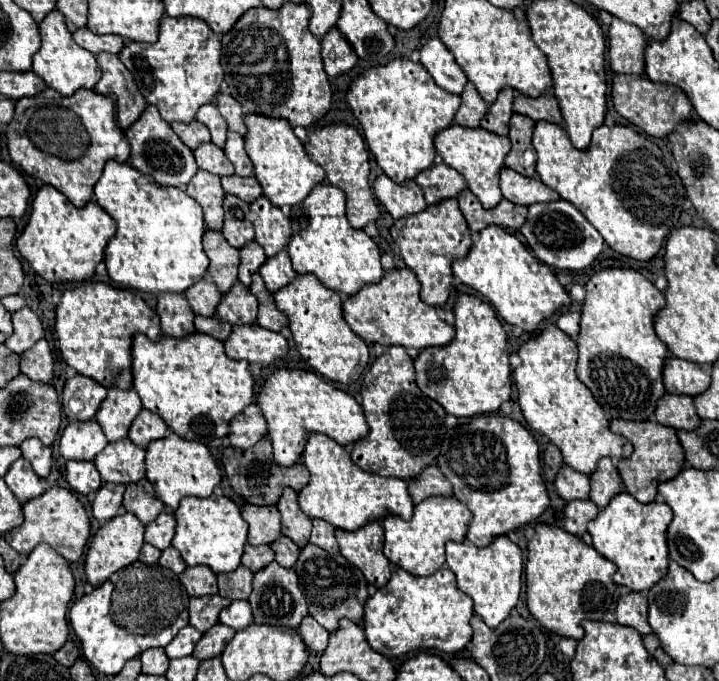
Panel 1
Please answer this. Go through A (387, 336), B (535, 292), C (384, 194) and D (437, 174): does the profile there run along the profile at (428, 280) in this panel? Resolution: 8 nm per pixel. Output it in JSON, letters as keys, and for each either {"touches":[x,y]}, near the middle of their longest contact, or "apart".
{"A":{"touches":[419,285]},"B":{"touches":[459,258]},"C":{"touches":[412,214]},"D":{"touches":[442,200]}}

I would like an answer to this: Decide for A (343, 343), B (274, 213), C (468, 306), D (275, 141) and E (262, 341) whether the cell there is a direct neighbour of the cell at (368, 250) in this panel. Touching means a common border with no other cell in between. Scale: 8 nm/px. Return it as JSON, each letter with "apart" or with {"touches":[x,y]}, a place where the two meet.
{"A":{"touches":[321,282]},"B":{"touches":[290,226]},"C":"apart","D":{"touches":[307,194]},"E":"apart"}

